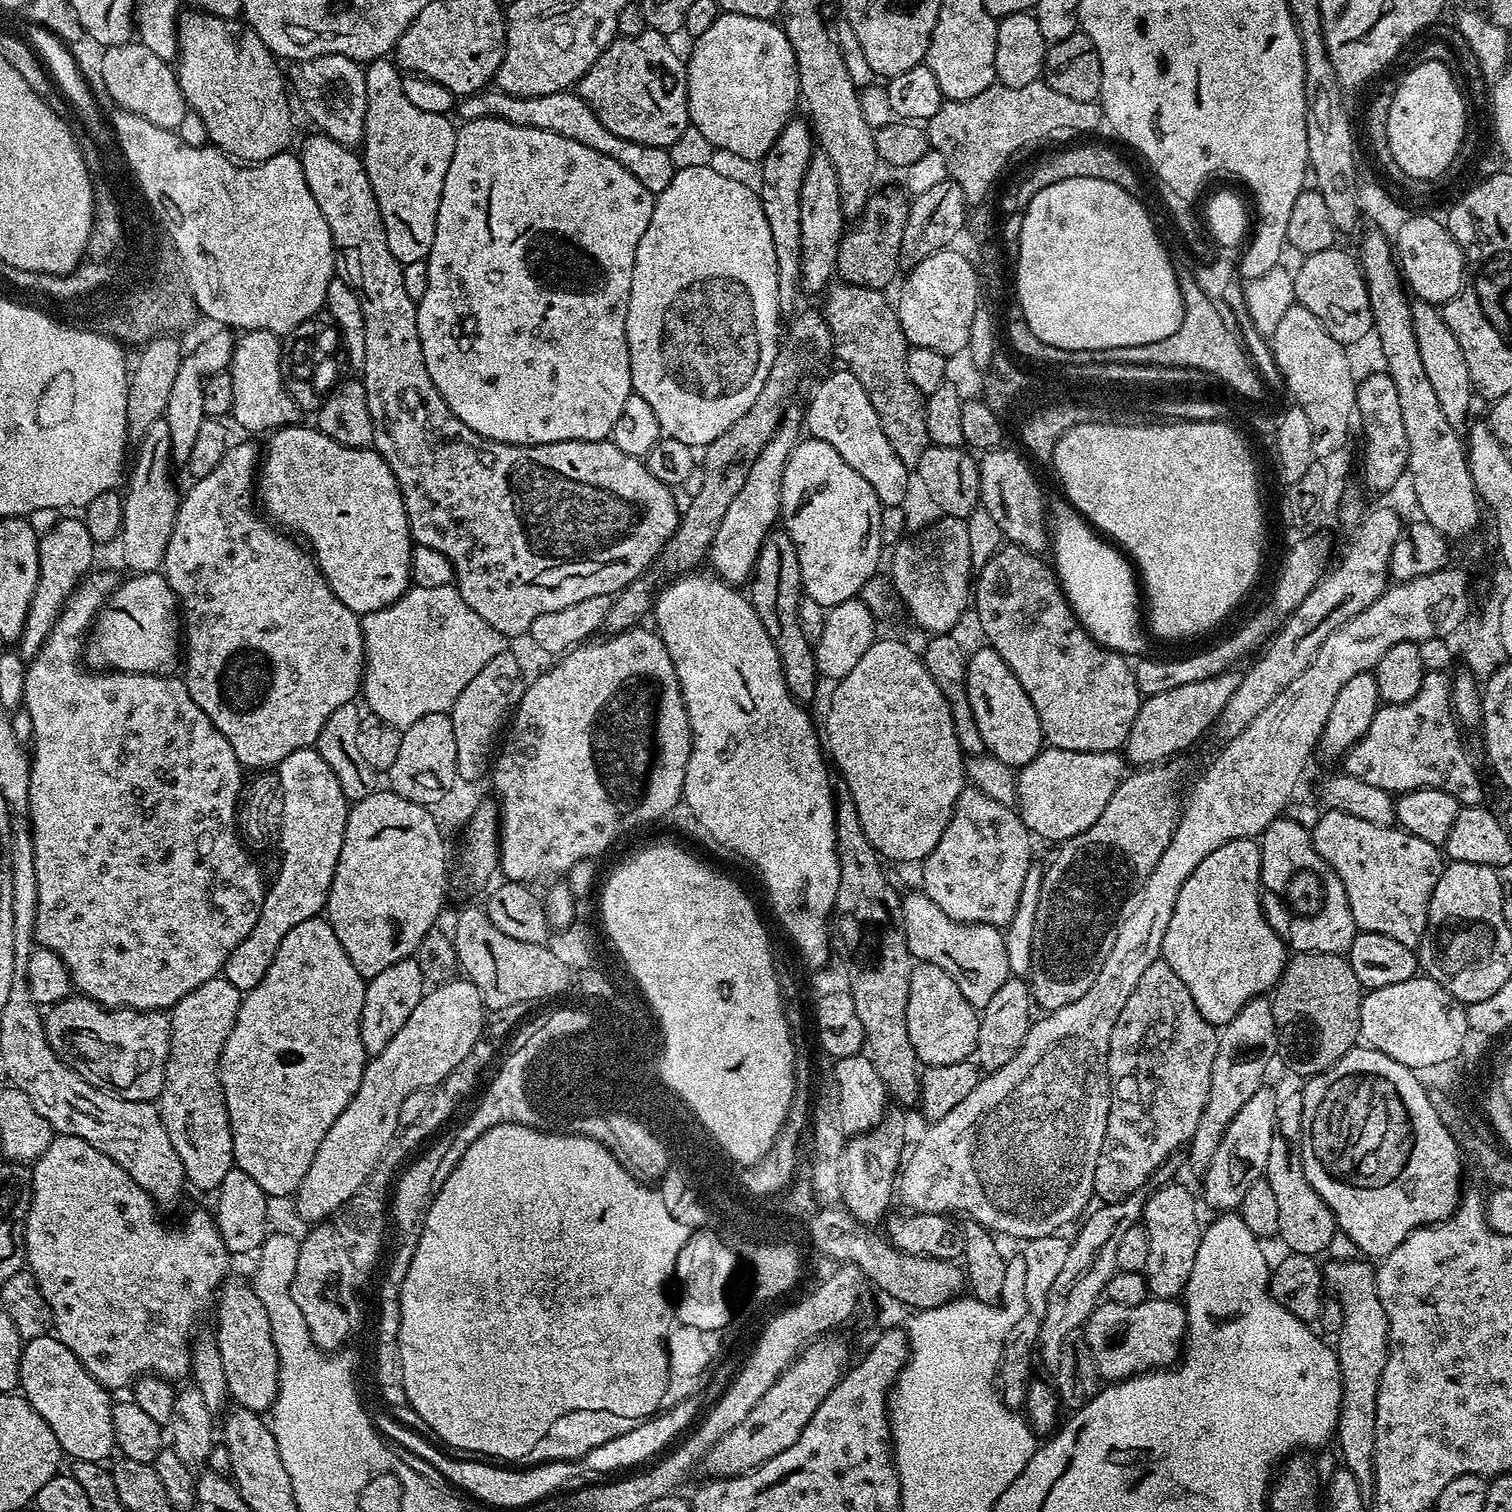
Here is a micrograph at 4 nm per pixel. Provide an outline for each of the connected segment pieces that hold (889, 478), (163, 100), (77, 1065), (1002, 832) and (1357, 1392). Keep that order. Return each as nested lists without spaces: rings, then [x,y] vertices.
[[[847,370],[839,371],[830,373],[817,386],[812,401],[806,404],[807,435],[813,440],[830,442],[830,446],[834,446],[834,450],[838,450],[838,454],[842,454],[842,458],[847,464],[854,466],[854,470],[858,470],[858,474],[862,474],[862,478],[866,478],[866,482],[870,482],[870,490],[874,490],[874,494],[878,494],[883,507],[901,506],[908,496],[910,470],[904,465],[902,458],[898,458],[898,454],[894,454],[894,446],[890,446],[890,442],[886,442],[886,434],[882,434],[878,414],[874,414],[874,406],[870,406],[870,398],[866,398],[866,390],[862,390],[862,382],[858,382],[858,378],[854,378],[854,374],[850,374]]]
[[[139,42],[110,46],[101,53],[100,80],[119,111],[138,114],[146,118],[146,122],[154,122],[154,126],[173,130],[182,126],[182,118],[186,118],[190,109],[180,89],[176,69],[169,61],[158,58]]]
[[[73,994],[43,1013],[44,1033],[56,1057],[68,1064],[90,1086],[110,1092],[123,1100],[156,1102],[164,1085],[166,1062],[170,1050],[170,1019],[164,1012],[135,1012],[133,1008],[104,1008],[96,1000]]]
[[[966,786],[956,799],[950,822],[946,830],[942,830],[942,838],[938,838],[938,846],[934,846],[934,850],[930,850],[930,854],[922,861],[922,891],[930,898],[930,902],[934,902],[934,906],[938,906],[938,910],[942,910],[942,914],[958,922],[1006,926],[1014,918],[1026,874],[1034,864],[1032,843],[1033,837],[1028,827],[1021,822],[1019,811],[1015,807],[1003,805],[988,797],[982,790]]]
[[[1360,1258],[1328,1260],[1322,1271],[1325,1285],[1344,1311],[1344,1330],[1334,1340],[1336,1357],[1340,1363],[1340,1383],[1344,1386],[1334,1444],[1340,1447],[1343,1467],[1348,1468],[1357,1479],[1361,1494],[1368,1498],[1374,1488],[1378,1386],[1388,1361],[1388,1319],[1378,1298],[1376,1268],[1363,1262],[1368,1263]]]

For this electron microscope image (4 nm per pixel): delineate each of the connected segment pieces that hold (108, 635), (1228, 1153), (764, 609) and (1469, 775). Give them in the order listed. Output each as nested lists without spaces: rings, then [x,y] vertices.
[[[142,572],[139,574],[132,574],[127,577],[129,580],[119,583],[116,591],[112,593],[104,602],[104,607],[96,613],[95,620],[92,621],[92,627],[86,633],[84,640],[84,651],[82,653],[82,660],[89,669],[95,670],[97,673],[101,672],[133,672],[134,674],[146,674],[147,676],[166,676],[175,673],[178,668],[178,660],[176,664],[176,647],[181,647],[182,644],[182,616],[178,611],[178,601],[174,590],[168,584],[168,579],[160,572]]]
[[[1265,1086],[1258,1089],[1254,1098],[1234,1114],[1230,1126],[1222,1134],[1222,1142],[1218,1142],[1218,1150],[1214,1150],[1214,1158],[1210,1158],[1208,1168],[1202,1174],[1204,1180],[1204,1200],[1215,1210],[1236,1210],[1239,1209],[1242,1198],[1246,1198],[1246,1190],[1254,1181],[1261,1179],[1268,1171],[1268,1159],[1270,1158],[1270,1141],[1274,1139],[1276,1129],[1276,1101],[1277,1093],[1272,1093],[1271,1087]]]
[[[773,530],[762,542],[762,550],[758,550],[756,565],[752,567],[751,577],[746,584],[746,595],[758,618],[762,618],[762,626],[766,626],[770,642],[774,642],[774,650],[778,650],[784,681],[790,694],[801,702],[814,699],[818,681],[816,657],[813,645],[802,634],[802,626],[798,622],[798,606],[802,599],[798,550],[787,532]]]
[[[1425,672],[1422,686],[1410,702],[1384,704],[1376,711],[1370,730],[1366,730],[1364,737],[1344,753],[1343,771],[1393,794],[1433,788],[1454,794],[1461,806],[1476,806],[1483,801],[1480,799],[1484,796],[1484,788],[1460,735],[1462,732],[1452,710],[1449,673]]]

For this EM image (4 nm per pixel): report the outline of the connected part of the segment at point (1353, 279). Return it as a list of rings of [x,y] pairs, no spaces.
[[[1333,246],[1301,259],[1300,269],[1295,269],[1294,294],[1296,303],[1301,304],[1339,344],[1353,346],[1364,340],[1373,331],[1370,298],[1364,276],[1360,272],[1357,257]]]

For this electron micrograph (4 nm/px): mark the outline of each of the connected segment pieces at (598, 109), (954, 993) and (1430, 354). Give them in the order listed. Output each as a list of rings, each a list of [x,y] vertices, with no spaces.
[[[647,27],[644,32],[636,37],[623,37],[613,40],[610,46],[606,46],[606,50],[602,50],[602,54],[594,62],[594,66],[590,66],[590,70],[586,70],[586,74],[578,85],[578,94],[584,101],[594,110],[594,114],[598,114],[598,122],[602,122],[602,126],[606,126],[606,130],[610,130],[610,134],[618,134],[618,138],[629,140],[630,142],[638,142],[646,146],[654,146],[655,148],[671,149],[672,144],[676,144],[684,136],[684,131],[689,131],[690,121],[688,118],[688,70],[682,56],[679,56],[674,49],[668,45],[669,37],[662,32],[655,32],[654,29]]]
[[[923,962],[913,967],[910,998],[906,1002],[906,1030],[910,1034],[910,1046],[914,1046],[914,1054],[921,1065],[946,1066],[969,1059],[976,1050],[979,1025],[977,1009],[962,998],[958,982],[954,982],[946,970],[938,970],[938,966]]]
[[[1415,299],[1412,303],[1411,317],[1414,321],[1414,334],[1418,338],[1418,352],[1421,355],[1422,366],[1425,367],[1434,394],[1441,403],[1446,422],[1449,422],[1454,431],[1465,433],[1470,422],[1468,414],[1470,404],[1472,400],[1474,401],[1474,389],[1458,339],[1454,338],[1453,332],[1446,326],[1443,313],[1435,305]]]

